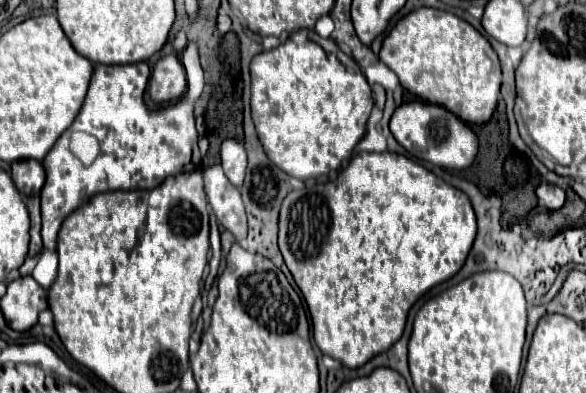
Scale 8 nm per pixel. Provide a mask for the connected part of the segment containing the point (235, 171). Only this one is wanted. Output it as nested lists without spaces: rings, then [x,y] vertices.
[[[228,139],[222,143],[222,169],[226,173],[226,177],[230,179],[230,183],[234,187],[242,187],[242,179],[246,175],[246,149],[242,147],[242,143]]]

